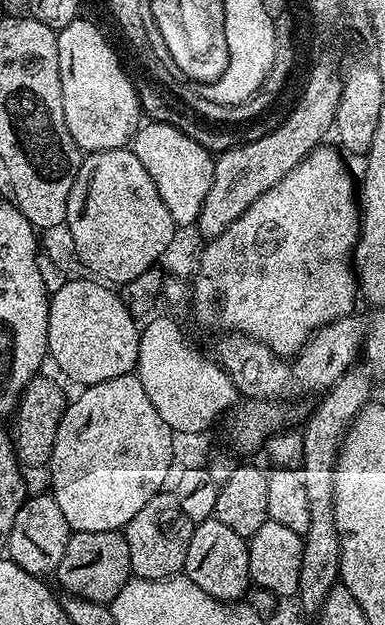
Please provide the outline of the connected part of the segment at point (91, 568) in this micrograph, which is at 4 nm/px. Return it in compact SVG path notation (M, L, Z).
M113 529L112 531L71 532L68 547L60 558L56 580L63 585L62 589L67 594L74 594L109 606L131 576L125 532Z

